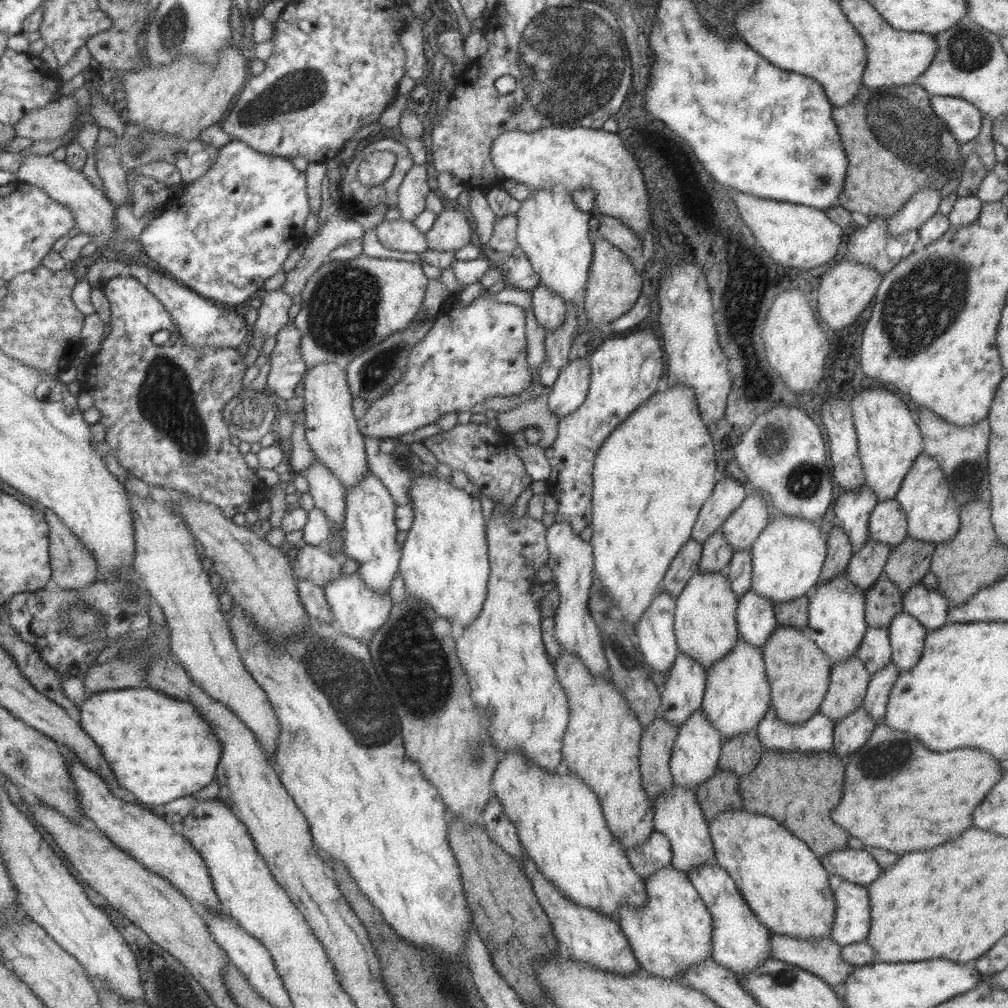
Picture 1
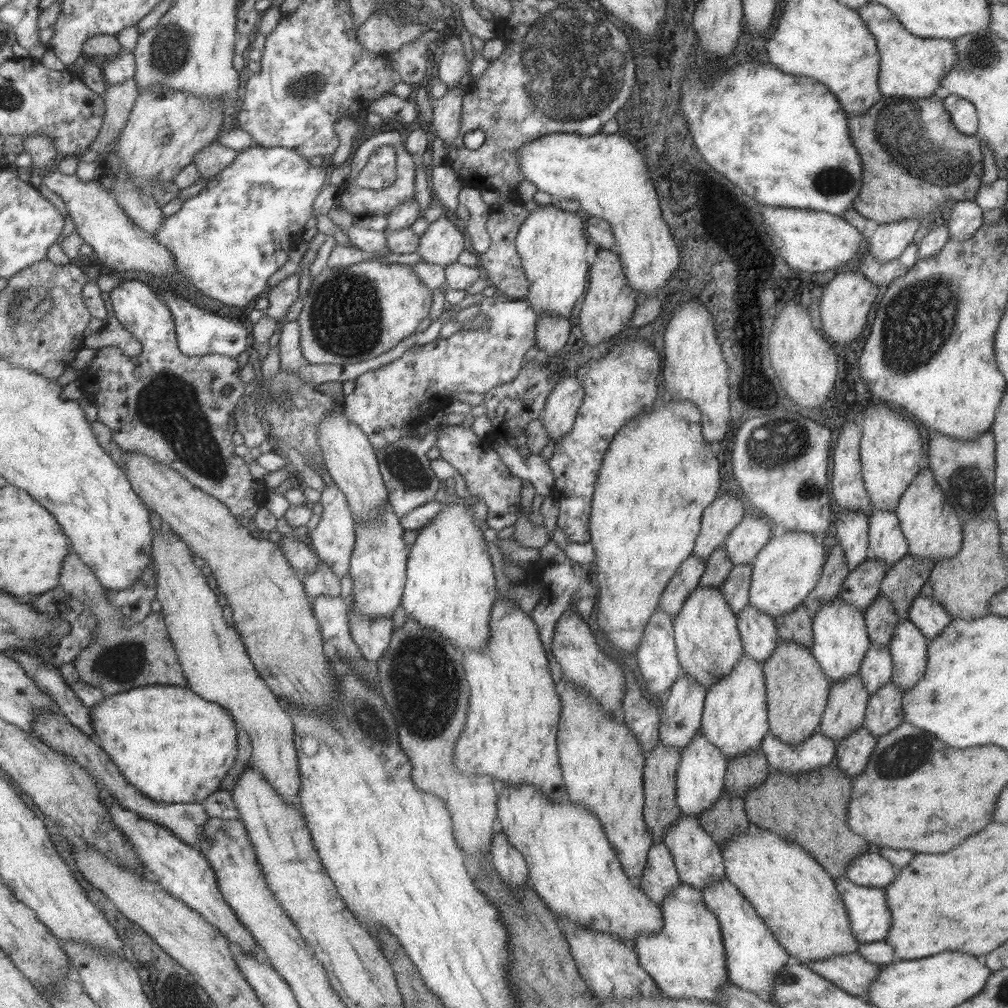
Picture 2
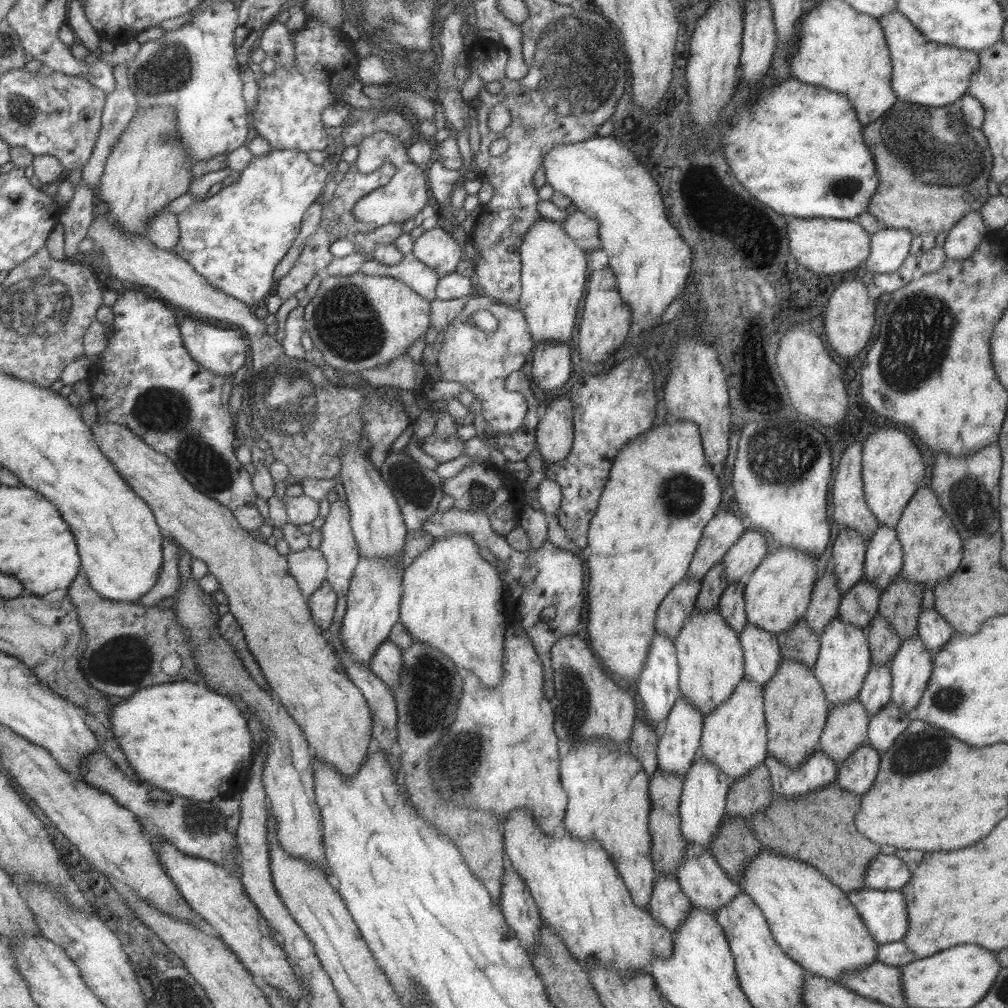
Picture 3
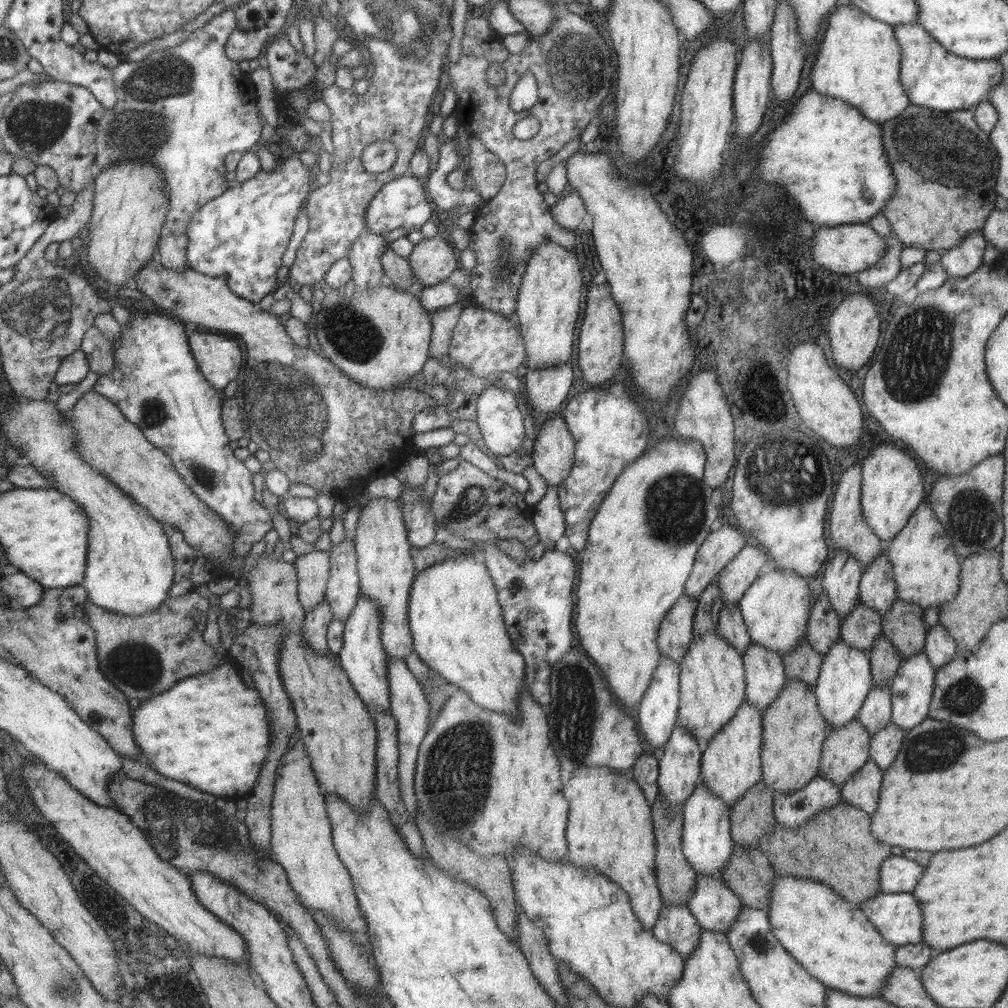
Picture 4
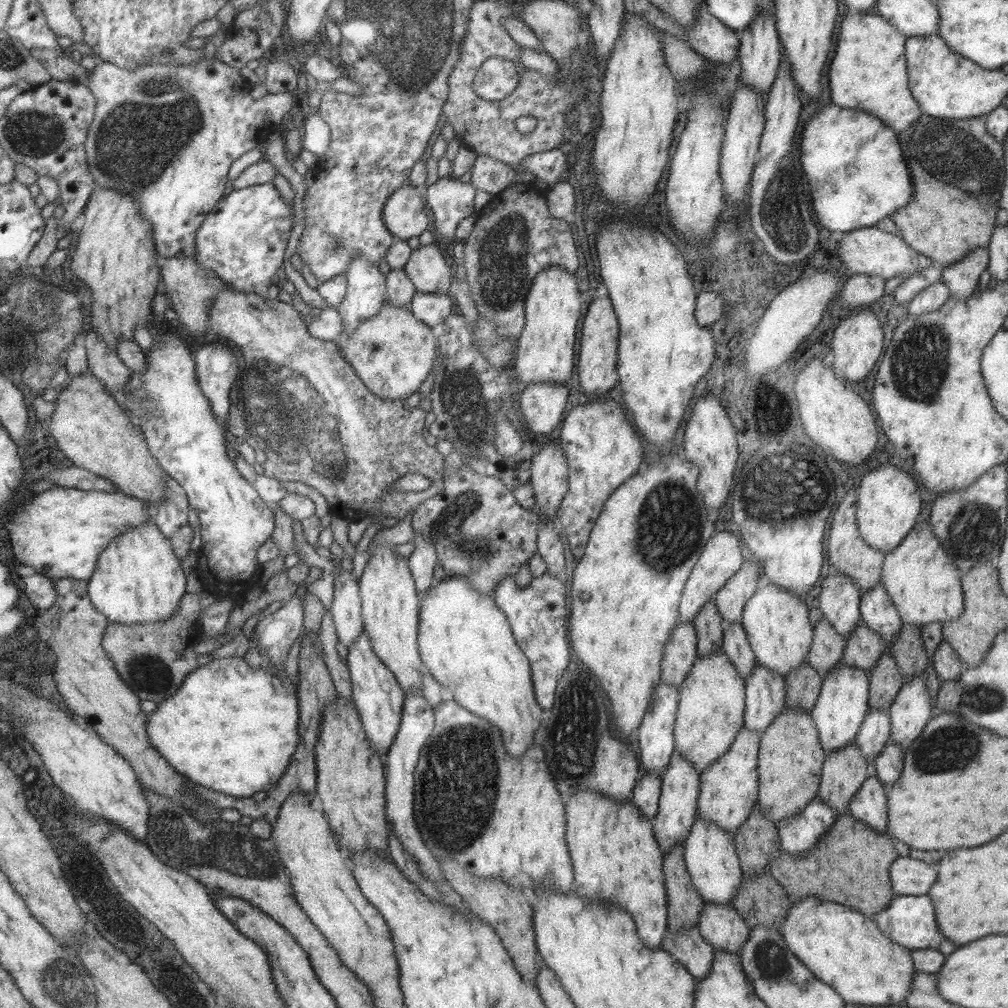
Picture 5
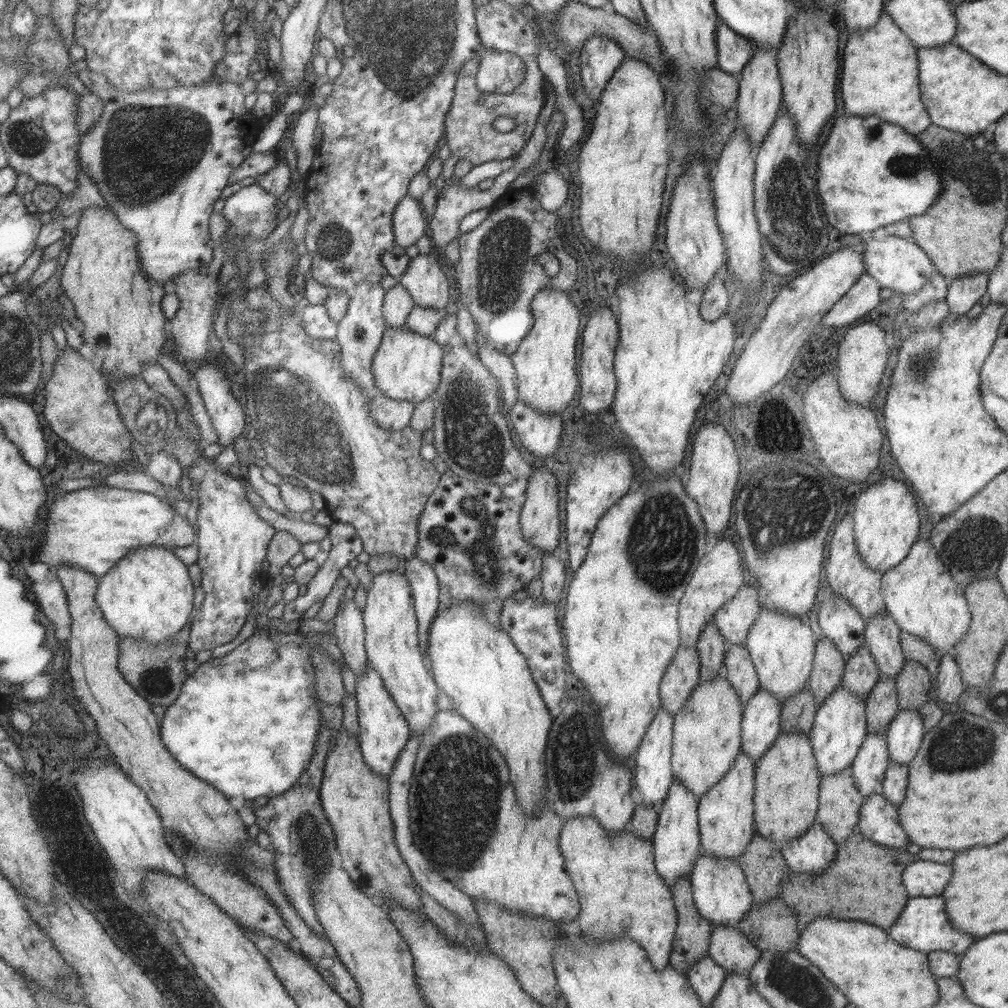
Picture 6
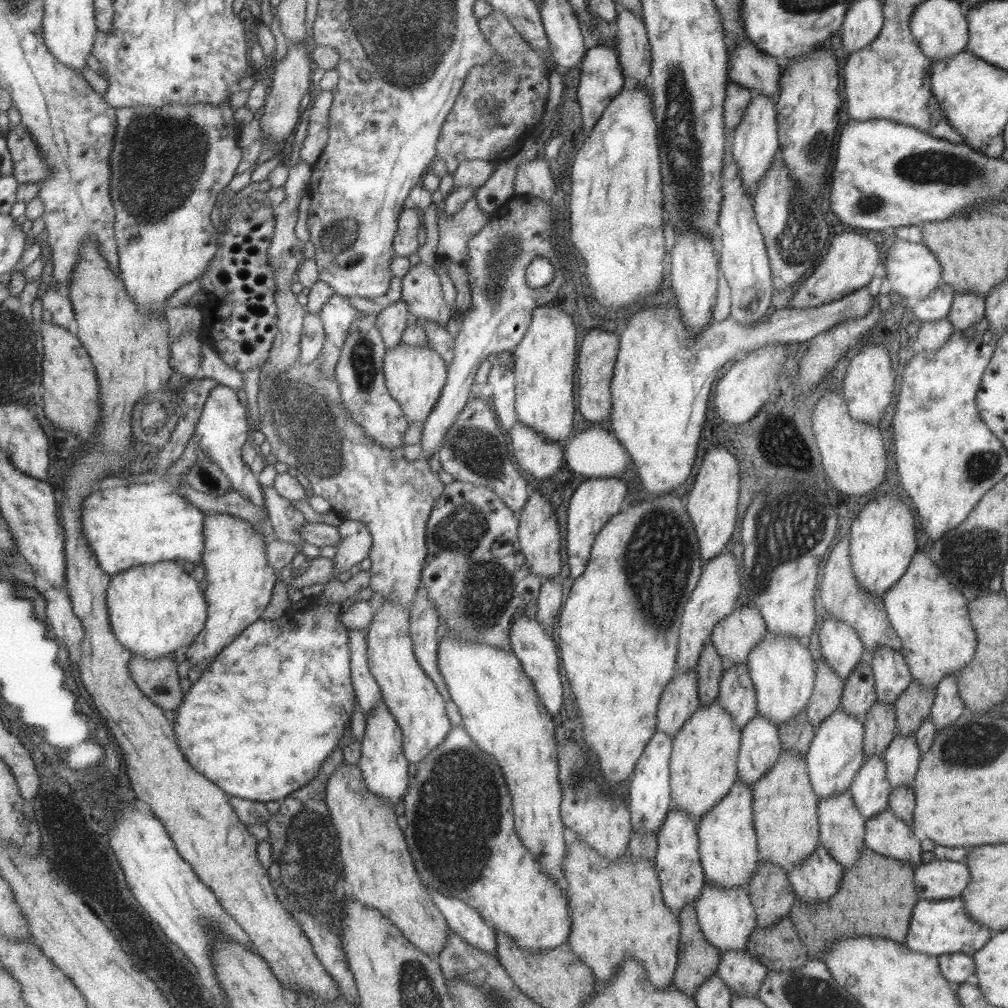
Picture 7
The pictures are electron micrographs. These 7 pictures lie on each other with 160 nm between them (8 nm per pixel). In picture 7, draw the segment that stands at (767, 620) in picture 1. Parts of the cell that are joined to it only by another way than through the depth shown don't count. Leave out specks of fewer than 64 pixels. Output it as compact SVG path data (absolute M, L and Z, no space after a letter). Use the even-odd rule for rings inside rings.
M755 713L755 716L740 728L737 778L752 786L769 770L781 751L776 724L762 714Z

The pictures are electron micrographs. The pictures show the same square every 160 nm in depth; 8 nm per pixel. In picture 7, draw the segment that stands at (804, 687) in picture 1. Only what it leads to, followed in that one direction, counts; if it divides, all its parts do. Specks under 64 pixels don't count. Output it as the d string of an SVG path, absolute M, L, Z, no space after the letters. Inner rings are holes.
M792 750L781 751L777 760L751 786L752 821L761 861L789 870L804 861L820 844L818 798L813 792L805 759Z

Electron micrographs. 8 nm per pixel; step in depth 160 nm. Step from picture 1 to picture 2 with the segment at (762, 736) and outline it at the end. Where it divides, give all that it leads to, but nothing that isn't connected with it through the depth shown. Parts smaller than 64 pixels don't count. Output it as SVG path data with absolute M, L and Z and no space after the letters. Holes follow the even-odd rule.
M767 731L759 745L770 766L784 773L806 773L835 761L835 742L821 731L794 745L781 742Z

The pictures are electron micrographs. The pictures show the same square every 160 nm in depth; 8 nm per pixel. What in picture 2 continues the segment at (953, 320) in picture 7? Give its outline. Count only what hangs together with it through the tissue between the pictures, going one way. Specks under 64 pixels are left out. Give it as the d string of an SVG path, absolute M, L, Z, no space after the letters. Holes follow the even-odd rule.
M958 200L950 206L951 214L946 224L950 238L971 238L973 231L983 224L982 208L974 200Z

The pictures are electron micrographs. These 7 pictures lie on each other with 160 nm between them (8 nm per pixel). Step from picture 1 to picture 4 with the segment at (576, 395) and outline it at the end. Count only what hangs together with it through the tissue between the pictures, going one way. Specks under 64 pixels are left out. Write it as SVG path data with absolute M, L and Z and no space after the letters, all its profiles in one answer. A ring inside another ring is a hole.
M555 413L554 417L543 422L539 434L532 444L531 466L543 478L547 488L556 488L561 484L561 479L569 474L573 465L574 442L565 426L563 415Z

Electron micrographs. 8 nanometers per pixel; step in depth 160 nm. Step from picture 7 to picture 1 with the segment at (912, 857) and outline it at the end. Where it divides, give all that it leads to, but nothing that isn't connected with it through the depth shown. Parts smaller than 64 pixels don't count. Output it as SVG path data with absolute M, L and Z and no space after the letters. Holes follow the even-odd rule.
M863 707L849 711L849 714L834 722L831 750L839 756L851 754L865 744L876 724Z

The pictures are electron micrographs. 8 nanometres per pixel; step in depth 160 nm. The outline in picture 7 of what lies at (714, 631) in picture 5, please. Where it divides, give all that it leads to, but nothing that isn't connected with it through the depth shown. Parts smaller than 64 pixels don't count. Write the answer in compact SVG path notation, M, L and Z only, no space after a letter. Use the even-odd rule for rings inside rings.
M710 640L705 641L694 666L698 678L698 702L701 706L718 698L718 682L724 669L723 660Z

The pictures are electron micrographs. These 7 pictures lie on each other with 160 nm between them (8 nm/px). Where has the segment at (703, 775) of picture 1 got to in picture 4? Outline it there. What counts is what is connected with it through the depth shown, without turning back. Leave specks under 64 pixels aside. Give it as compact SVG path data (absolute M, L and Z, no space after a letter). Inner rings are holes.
M699 781L682 804L681 850L697 875L720 876L732 848L735 845L730 835L729 808L722 798L714 795L703 781Z

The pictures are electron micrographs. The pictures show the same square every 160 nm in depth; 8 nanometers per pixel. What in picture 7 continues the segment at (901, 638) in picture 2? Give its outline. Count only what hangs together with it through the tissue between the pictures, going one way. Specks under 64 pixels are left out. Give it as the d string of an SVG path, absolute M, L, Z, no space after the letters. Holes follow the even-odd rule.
M897 734L889 741L881 757L892 788L911 786L920 755L914 735Z

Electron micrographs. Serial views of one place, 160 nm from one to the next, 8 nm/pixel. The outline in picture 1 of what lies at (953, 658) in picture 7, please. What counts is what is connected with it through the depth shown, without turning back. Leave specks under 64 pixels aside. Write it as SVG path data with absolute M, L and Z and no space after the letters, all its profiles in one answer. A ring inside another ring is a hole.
M921 453L913 460L894 499L905 511L907 535L911 538L924 540L935 546L937 543L947 542L957 532L959 509L953 494L947 488L944 472L931 456Z

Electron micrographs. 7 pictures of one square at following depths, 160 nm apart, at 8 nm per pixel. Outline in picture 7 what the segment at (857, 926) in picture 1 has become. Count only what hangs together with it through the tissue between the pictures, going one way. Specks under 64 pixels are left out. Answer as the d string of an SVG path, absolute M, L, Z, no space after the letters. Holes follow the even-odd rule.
M960 897L947 898L943 900L919 899L911 912L909 930L905 936L904 946L913 952L920 952L936 957L943 953L972 954L985 946L993 931L985 926L977 925L969 919L969 915L963 909L963 899Z

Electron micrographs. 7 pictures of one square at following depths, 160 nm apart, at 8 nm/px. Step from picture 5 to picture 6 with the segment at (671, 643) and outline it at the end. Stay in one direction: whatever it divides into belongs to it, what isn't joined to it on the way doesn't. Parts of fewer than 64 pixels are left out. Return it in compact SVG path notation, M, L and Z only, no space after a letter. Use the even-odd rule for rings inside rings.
M680 644L667 664L658 686L660 708L675 716L699 678L700 660L697 649Z

